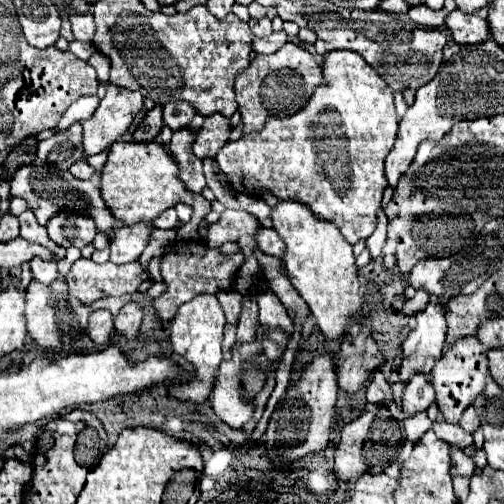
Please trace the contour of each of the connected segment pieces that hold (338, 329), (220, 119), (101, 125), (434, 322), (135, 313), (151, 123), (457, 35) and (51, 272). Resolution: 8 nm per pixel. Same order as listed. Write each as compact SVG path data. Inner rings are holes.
M293 198L277 202L277 206L271 210L271 220L273 228L287 246L283 260L291 276L291 284L307 302L325 338L339 338L343 332L347 332L347 320L351 316L361 316L363 306L351 244L345 242L333 222L317 218L305 202Z
M217 112L207 116L193 144L193 154L197 158L213 158L219 152L219 148L223 148L223 144L229 140L231 130L231 120L223 114Z
M107 84L107 94L89 120L83 120L85 154L99 154L117 142L131 126L135 114L143 108L143 94Z
M431 302L425 310L415 314L417 326L403 342L403 362L399 368L401 380L409 380L415 372L429 374L441 358L447 336L445 302Z
M127 302L115 316L115 328L119 334L125 334L127 338L135 338L141 326L141 318L143 318L141 306L137 302Z
M155 104L145 114L143 122L139 124L139 128L133 134L133 140L137 140L137 142L149 142L149 140L153 140L159 134L159 130L163 126L163 112L161 112L161 108L163 108L161 104Z
M453 10L445 18L445 26L451 32L451 38L459 44L477 44L491 36L489 26L483 18L475 14L465 14L461 10Z
M35 256L31 260L31 272L33 272L33 278L37 278L39 282L47 282L47 284L51 284L55 278L59 278L57 262L55 260L43 260L39 256Z

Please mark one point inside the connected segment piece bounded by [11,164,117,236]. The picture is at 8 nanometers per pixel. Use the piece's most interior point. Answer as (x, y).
(47, 190)

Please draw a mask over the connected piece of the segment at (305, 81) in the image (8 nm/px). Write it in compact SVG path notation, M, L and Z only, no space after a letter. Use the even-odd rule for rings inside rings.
M289 42L275 54L257 54L249 68L235 78L235 94L245 132L259 130L269 116L285 118L287 114L293 114L307 102L307 98L311 98L317 84L323 84L321 66L305 48Z

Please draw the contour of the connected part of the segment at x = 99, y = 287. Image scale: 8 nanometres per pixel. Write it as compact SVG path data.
M79 258L73 262L69 274L65 276L69 284L69 294L83 304L91 304L103 296L121 296L137 292L137 288L149 280L149 274L139 260L131 264L95 264L93 260Z

